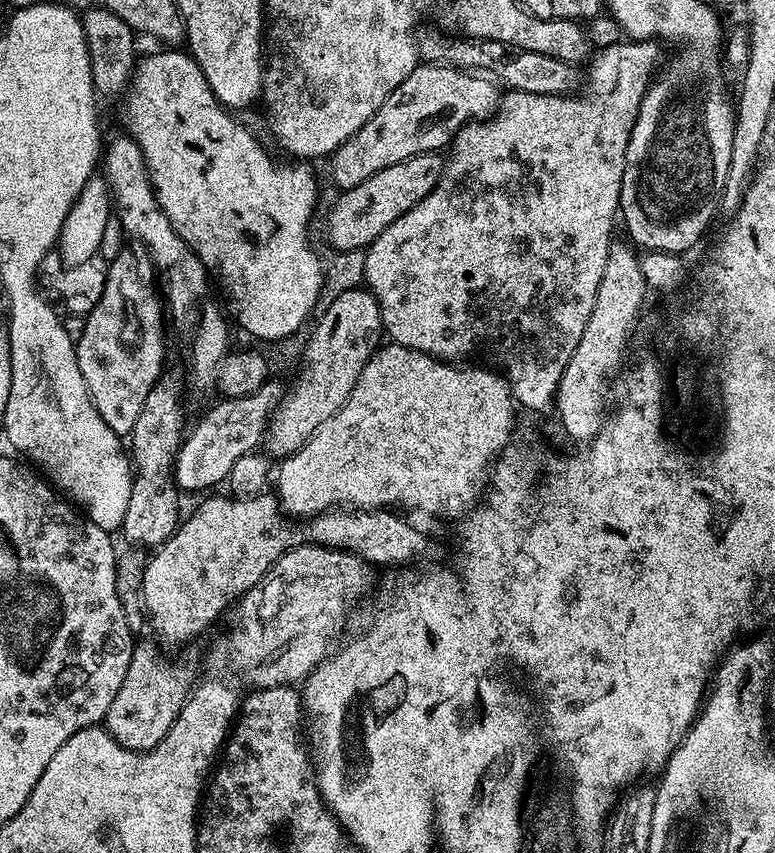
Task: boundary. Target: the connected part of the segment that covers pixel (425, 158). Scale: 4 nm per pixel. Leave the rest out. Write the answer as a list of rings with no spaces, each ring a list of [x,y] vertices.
[[[423,152],[414,158],[406,158],[394,166],[386,166],[386,170],[378,170],[366,182],[358,182],[358,186],[345,188],[339,193],[336,205],[328,216],[328,240],[335,251],[354,251],[367,249],[368,245],[390,226],[390,222],[398,222],[402,214],[406,214],[440,181],[440,172],[444,168],[444,160],[435,152]]]

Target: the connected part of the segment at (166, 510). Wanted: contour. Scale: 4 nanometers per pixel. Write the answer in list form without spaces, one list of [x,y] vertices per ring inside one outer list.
[[[167,371],[165,374],[161,374],[160,377],[154,382],[154,386],[150,390],[150,394],[146,394],[146,403],[142,406],[142,414],[138,414],[138,422],[134,422],[132,431],[130,433],[130,441],[132,440],[132,448],[130,447],[130,460],[134,465],[134,479],[132,481],[132,489],[130,490],[130,506],[126,506],[126,518],[124,519],[124,527],[122,529],[122,535],[129,540],[129,545],[140,546],[136,544],[145,544],[148,550],[155,550],[160,547],[161,544],[165,544],[167,540],[172,537],[172,533],[176,531],[178,525],[182,520],[182,512],[180,516],[180,496],[182,497],[181,489],[177,488],[176,481],[174,479],[174,465],[176,463],[176,455],[180,449],[182,443],[182,437],[186,432],[186,424],[184,428],[184,380],[176,372]]]

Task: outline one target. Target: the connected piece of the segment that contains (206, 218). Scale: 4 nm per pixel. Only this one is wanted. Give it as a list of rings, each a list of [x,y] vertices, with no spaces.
[[[160,50],[137,63],[132,73],[132,83],[126,89],[128,96],[128,128],[127,135],[133,136],[144,155],[148,167],[148,177],[152,180],[152,189],[156,191],[158,206],[166,214],[166,218],[174,226],[174,230],[194,250],[194,254],[204,263],[213,277],[220,279],[228,300],[232,303],[232,312],[236,320],[252,336],[260,340],[279,342],[303,329],[312,316],[315,303],[318,302],[320,288],[324,282],[324,270],[321,257],[316,257],[314,249],[308,245],[308,223],[312,220],[312,211],[316,208],[316,176],[309,165],[304,162],[289,162],[287,159],[275,160],[238,121],[233,113],[218,102],[218,98],[210,90],[206,82],[206,74],[198,66],[198,62],[184,50]]]

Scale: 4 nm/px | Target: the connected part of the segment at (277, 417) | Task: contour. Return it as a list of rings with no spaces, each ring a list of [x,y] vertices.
[[[359,286],[339,295],[338,300],[330,306],[320,319],[315,321],[308,344],[299,361],[300,373],[296,381],[285,391],[283,400],[272,411],[266,433],[266,448],[283,458],[294,454],[304,445],[324,422],[350,398],[358,374],[378,347],[376,339],[382,336],[384,323],[380,317],[380,307],[374,294],[367,287]]]

